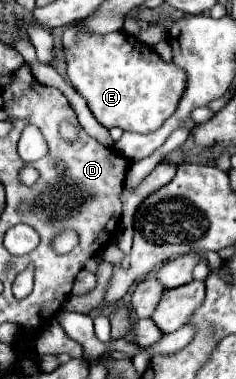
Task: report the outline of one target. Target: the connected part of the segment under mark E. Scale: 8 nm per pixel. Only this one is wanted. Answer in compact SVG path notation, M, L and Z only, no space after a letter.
M76 26L67 27L62 36L67 51L67 79L87 101L95 119L111 127L133 133L157 131L169 119L185 91L185 73L173 63L165 63L153 47L137 37L115 31L107 35L77 35Z

